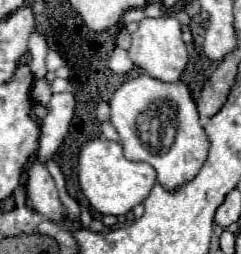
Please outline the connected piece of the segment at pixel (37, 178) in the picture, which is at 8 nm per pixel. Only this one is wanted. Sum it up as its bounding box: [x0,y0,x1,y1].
[27,161,65,221]

